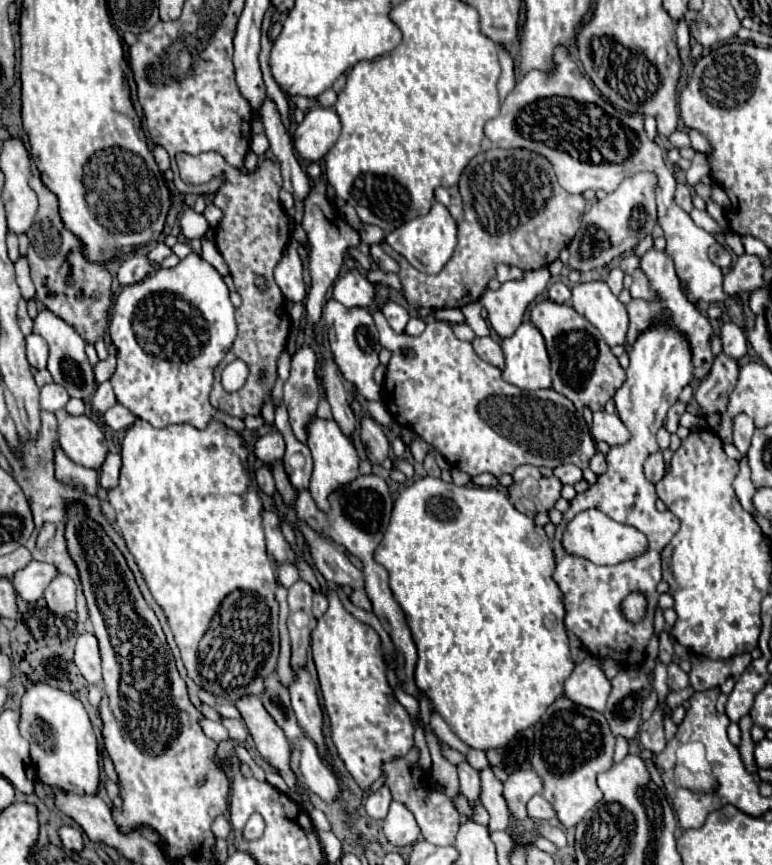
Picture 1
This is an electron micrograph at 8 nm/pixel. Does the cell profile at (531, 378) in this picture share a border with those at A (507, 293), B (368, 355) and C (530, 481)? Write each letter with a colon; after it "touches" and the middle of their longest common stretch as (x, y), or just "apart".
A: touches (513, 332)
B: apart
C: apart

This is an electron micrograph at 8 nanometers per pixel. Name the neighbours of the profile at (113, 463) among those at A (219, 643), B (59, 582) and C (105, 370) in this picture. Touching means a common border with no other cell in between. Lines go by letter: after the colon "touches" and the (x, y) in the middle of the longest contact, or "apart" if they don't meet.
A: touches (119, 472)
B: apart
C: apart

